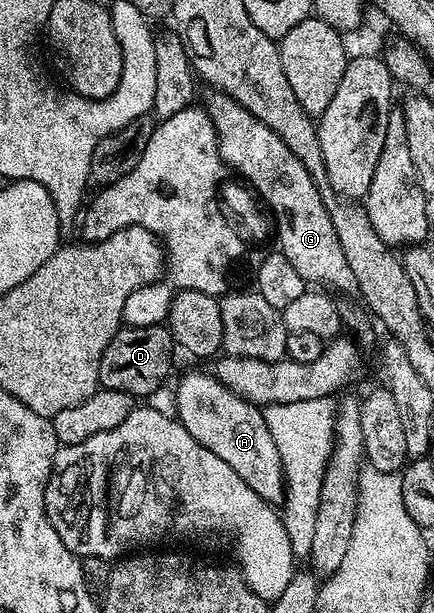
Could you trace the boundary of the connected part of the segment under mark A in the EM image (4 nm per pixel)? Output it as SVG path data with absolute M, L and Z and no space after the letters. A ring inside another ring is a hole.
M215 373L188 374L176 386L175 417L198 440L200 446L210 448L214 456L219 456L262 496L262 500L273 504L283 503L285 497L284 465L278 456L278 444L266 428L266 420L261 407L245 398L239 398L224 387Z

